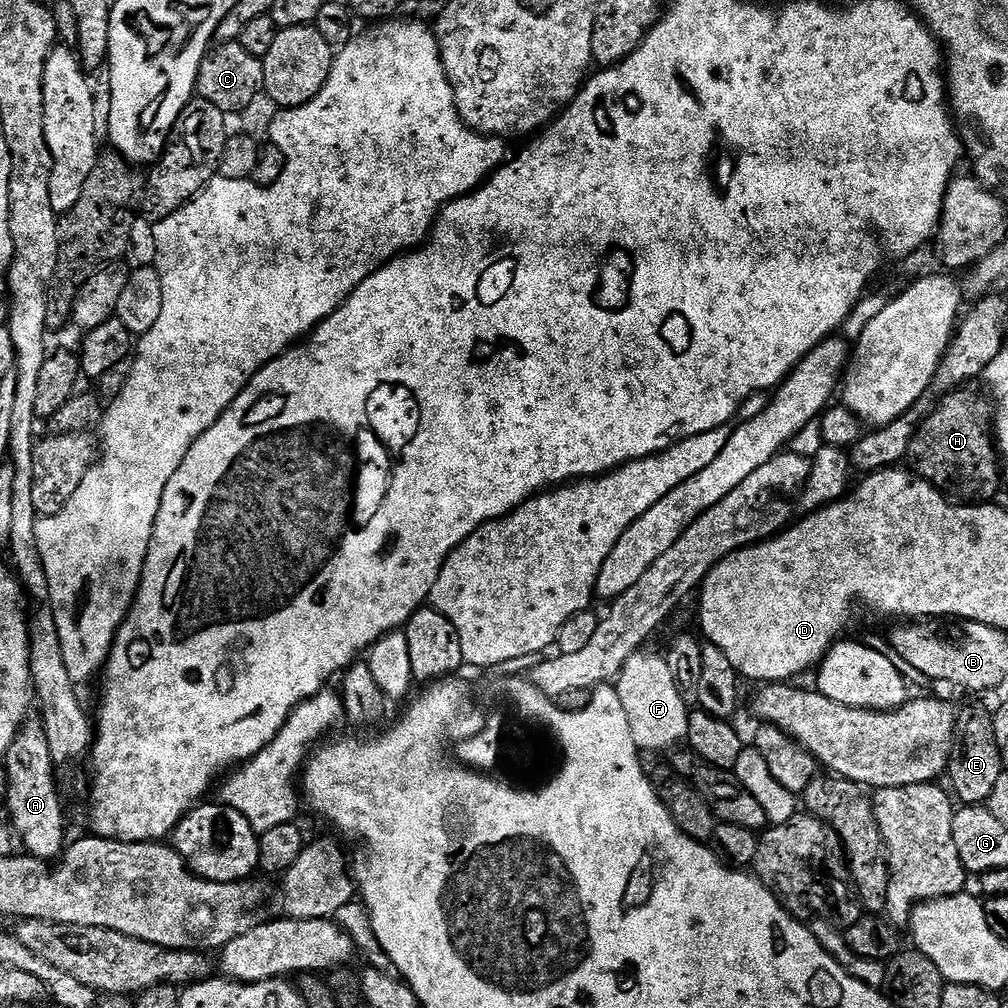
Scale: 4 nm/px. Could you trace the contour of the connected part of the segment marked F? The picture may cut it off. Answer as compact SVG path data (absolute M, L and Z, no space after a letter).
M641 650L628 659L616 677L614 687L618 698L622 698L622 710L626 710L626 718L630 722L630 734L634 734L634 742L641 753L667 753L679 745L676 744L679 740L681 743L688 739L690 705L679 693L675 674L667 659L661 653L659 656L656 652L648 651Z

